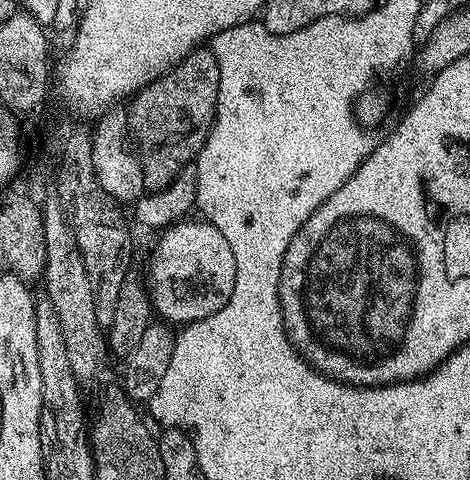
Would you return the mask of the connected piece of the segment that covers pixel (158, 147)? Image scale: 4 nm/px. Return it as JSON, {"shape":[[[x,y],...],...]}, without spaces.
{"shape":[[[190,49],[160,78],[141,87],[128,103],[129,133],[141,160],[146,191],[161,190],[169,185],[184,166],[196,159],[213,129],[219,96],[219,64],[212,49],[201,49]]]}

